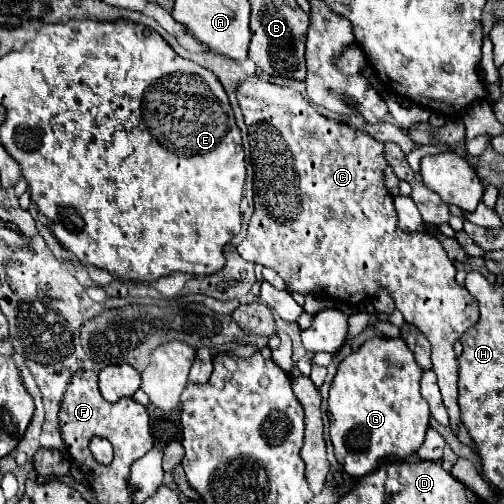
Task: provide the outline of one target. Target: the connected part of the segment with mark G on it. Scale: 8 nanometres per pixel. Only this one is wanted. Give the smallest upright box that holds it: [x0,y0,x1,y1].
[327,337,431,477]

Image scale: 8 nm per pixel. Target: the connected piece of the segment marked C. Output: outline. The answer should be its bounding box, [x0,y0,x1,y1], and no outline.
[237,77,479,429]

